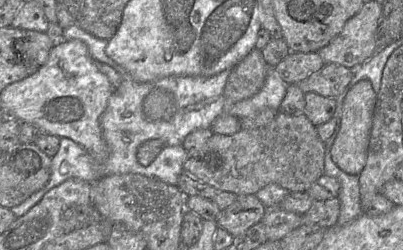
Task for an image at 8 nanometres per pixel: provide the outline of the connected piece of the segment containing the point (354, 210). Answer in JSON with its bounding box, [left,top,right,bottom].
[324,118,362,225]

